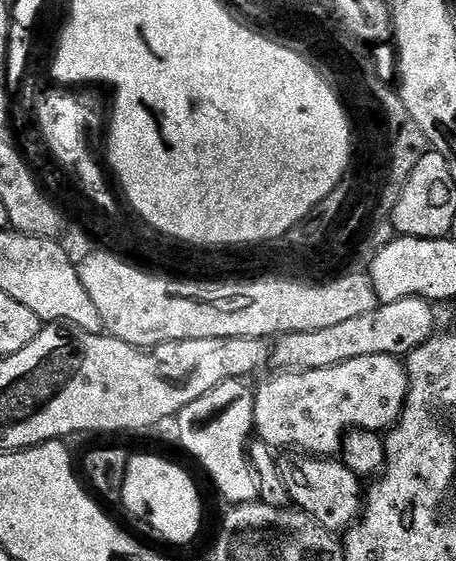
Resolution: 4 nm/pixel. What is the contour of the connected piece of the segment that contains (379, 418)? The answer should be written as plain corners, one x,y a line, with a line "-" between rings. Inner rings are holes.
396,355
389,356
361,356
357,360
345,360
333,368
317,368
316,370
292,370
290,372
275,372
272,378
267,378
260,384
259,390
254,391
255,396
255,429
258,441
274,448
279,452
287,452
292,446
292,451
302,452
307,456
335,456
340,453
345,435
352,430
370,430
372,432
386,432
399,421
403,405
407,399
407,368

